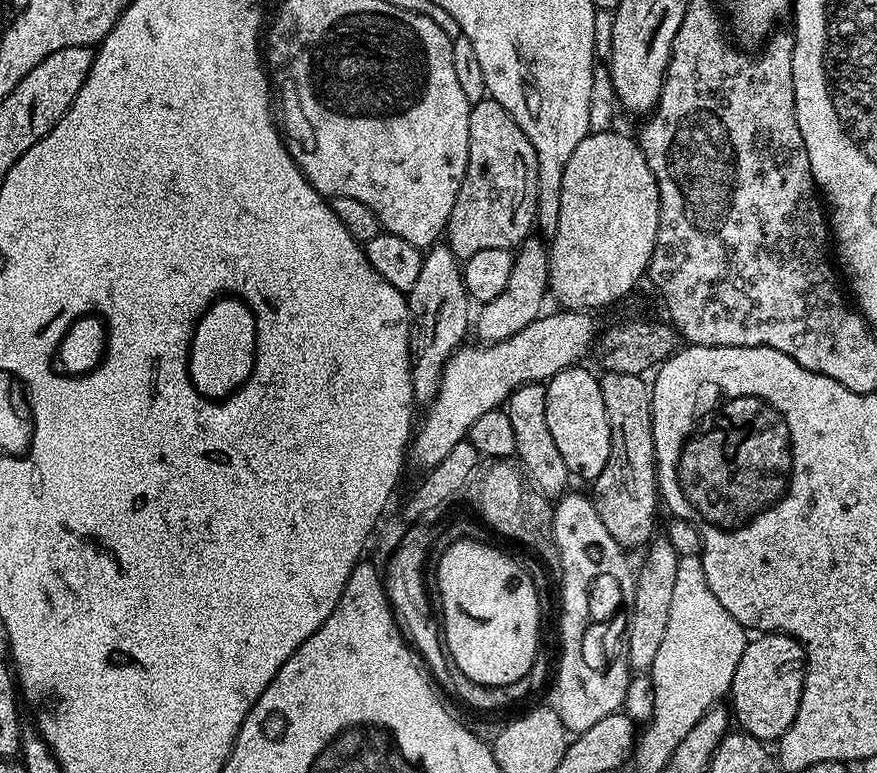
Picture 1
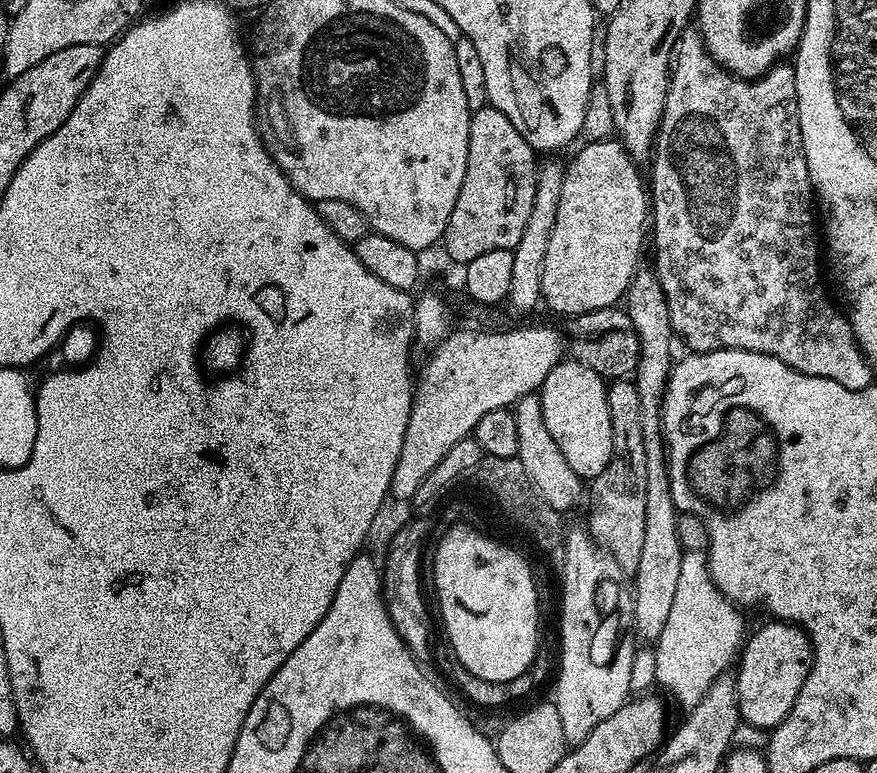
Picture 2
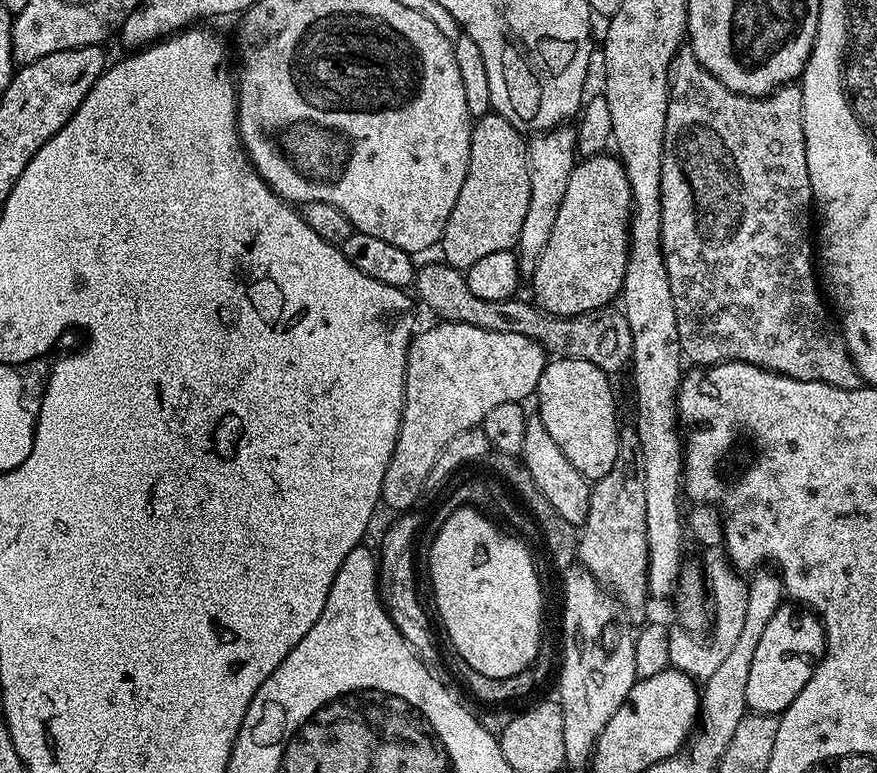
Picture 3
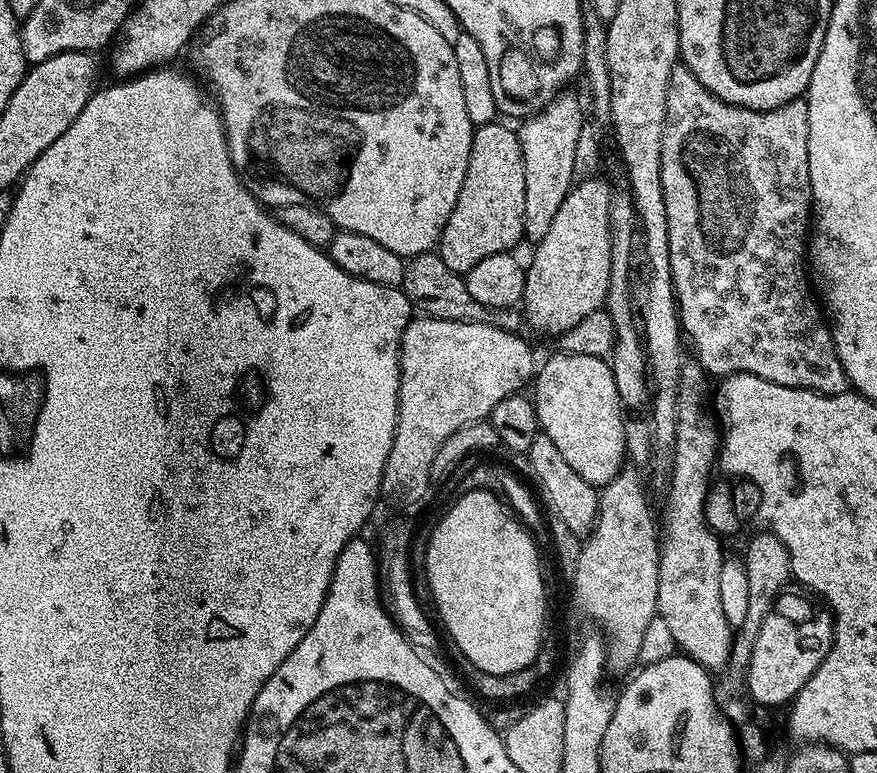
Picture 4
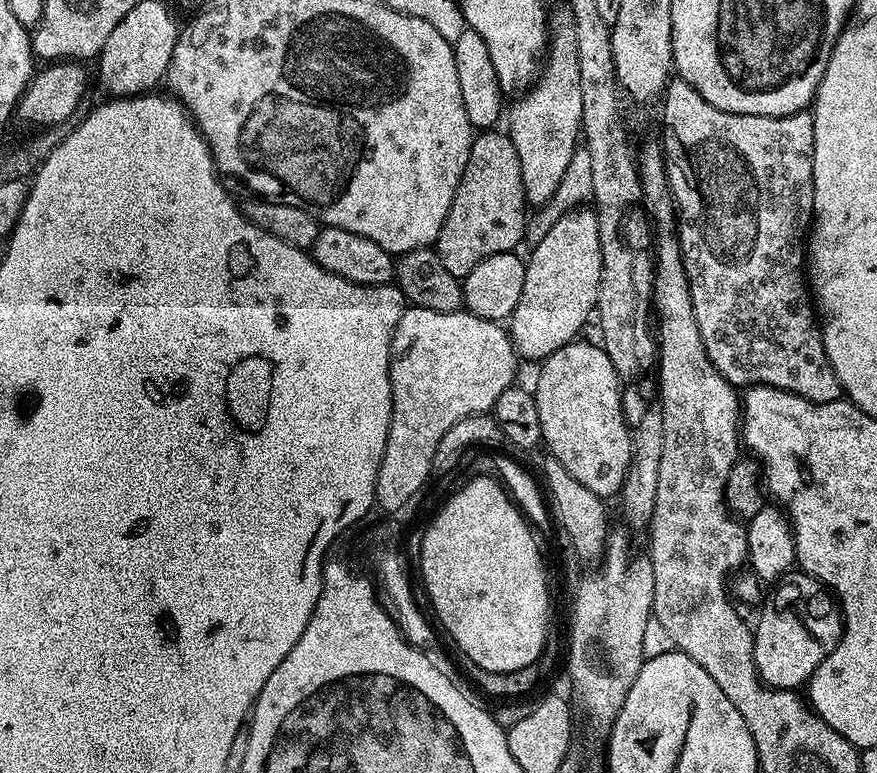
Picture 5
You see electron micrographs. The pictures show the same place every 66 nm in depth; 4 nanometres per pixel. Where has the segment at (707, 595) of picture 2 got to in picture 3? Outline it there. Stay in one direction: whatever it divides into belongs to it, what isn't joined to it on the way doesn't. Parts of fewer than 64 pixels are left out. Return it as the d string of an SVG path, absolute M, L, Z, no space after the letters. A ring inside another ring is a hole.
M723 544L703 549L701 555L703 555L702 571L712 603L712 621L708 632L710 638L700 641L699 635L689 633L680 626L673 627L669 631L668 637L670 638L669 665L695 680L703 682L718 670L723 659L730 654L731 647L738 642L738 637L742 634L743 619L746 618L749 592L747 581L732 567Z

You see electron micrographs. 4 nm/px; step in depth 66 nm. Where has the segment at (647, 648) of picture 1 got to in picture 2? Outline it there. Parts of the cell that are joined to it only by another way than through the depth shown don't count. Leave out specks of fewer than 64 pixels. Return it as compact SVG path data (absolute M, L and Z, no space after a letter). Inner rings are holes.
M637 271L636 277L630 282L626 293L626 311L630 322L634 322L634 330L638 334L640 343L640 357L634 373L634 383L638 390L638 398L642 401L642 440L646 442L646 534L642 541L642 555L638 557L638 566L634 573L636 584L634 580L632 623L637 637L641 641L655 642L662 632L666 618L669 617L670 606L673 605L685 550L678 542L678 522L676 521L678 513L674 506L674 498L670 494L668 454L664 447L664 426L660 423L660 408L664 405L664 388L668 385L668 375L672 372L674 363L674 355L672 356L674 333L670 322L670 310L666 306L666 294L662 294L662 286L658 282L655 271L644 271Z

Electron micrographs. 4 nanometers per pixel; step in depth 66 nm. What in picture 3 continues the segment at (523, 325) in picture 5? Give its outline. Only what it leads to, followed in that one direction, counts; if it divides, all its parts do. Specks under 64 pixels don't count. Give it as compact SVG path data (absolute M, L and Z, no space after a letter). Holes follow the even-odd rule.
M601 154L581 159L570 174L570 183L566 185L566 195L562 198L562 206L558 210L558 218L554 221L554 231L550 233L550 242L546 242L546 250L538 258L536 268L530 274L532 280L532 292L535 303L545 312L555 316L577 316L586 314L595 308L607 308L620 295L620 287L624 284L626 274L626 262L628 261L628 224L632 218L632 195L630 194L630 182L626 178L626 170L619 159L612 154Z

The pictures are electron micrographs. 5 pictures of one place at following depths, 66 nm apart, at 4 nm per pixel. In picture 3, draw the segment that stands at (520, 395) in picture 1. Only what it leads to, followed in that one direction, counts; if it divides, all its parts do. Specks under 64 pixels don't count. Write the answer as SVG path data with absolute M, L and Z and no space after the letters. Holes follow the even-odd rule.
M538 414L529 415L526 422L526 439L519 455L531 477L537 482L539 490L545 494L547 501L551 503L566 518L567 522L577 526L583 526L590 514L590 494L592 484L570 463L570 458L562 454L558 442L554 442L550 430L542 426L542 418Z

